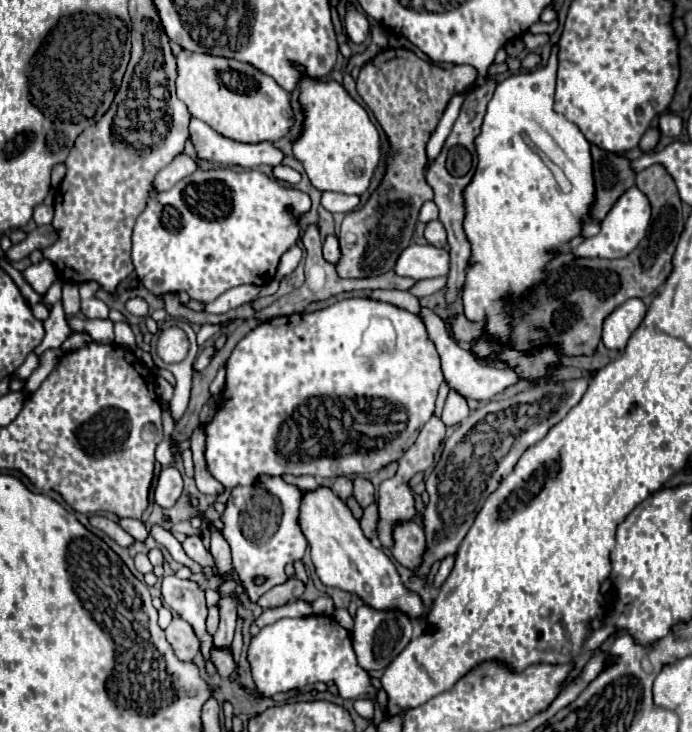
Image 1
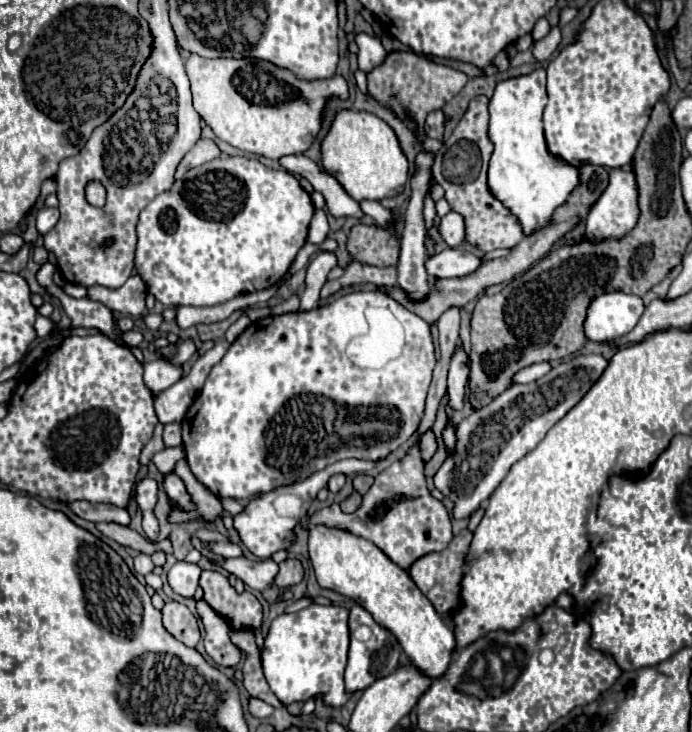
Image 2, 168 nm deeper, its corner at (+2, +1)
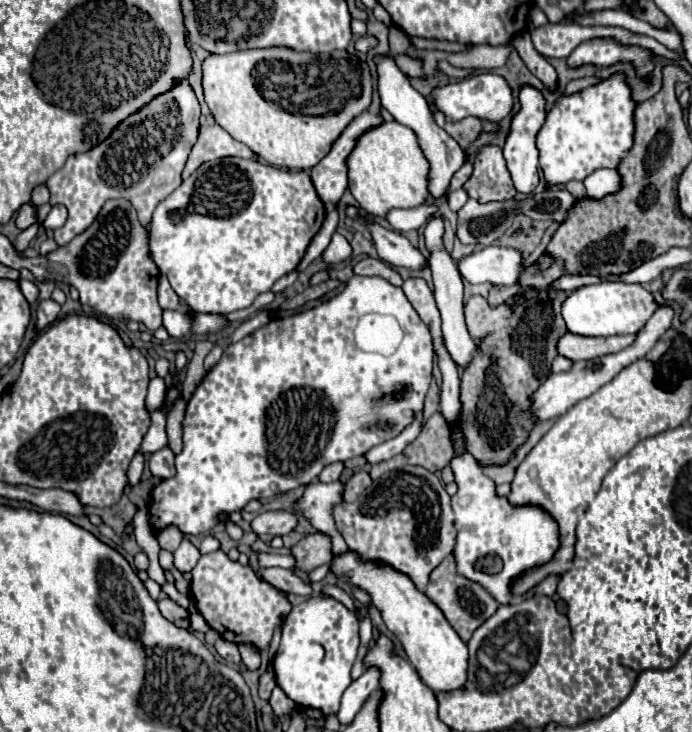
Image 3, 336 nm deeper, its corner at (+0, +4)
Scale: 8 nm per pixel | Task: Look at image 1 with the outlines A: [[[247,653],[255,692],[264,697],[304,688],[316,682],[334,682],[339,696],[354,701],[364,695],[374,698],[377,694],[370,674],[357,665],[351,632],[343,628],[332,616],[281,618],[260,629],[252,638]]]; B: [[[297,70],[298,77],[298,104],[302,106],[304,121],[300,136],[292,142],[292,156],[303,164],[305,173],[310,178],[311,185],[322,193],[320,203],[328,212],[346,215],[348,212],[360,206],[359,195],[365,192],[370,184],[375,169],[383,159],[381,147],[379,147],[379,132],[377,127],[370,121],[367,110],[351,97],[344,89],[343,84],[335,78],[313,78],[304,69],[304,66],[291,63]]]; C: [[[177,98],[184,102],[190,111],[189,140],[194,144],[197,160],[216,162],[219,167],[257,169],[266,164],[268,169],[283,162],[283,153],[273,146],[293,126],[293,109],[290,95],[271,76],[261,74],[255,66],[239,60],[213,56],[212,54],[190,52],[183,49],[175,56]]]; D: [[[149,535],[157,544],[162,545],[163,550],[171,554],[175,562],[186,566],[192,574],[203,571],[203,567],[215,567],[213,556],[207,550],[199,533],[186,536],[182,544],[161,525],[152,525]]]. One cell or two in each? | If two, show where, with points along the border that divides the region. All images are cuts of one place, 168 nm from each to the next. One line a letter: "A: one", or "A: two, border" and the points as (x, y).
A: one
B: two, border (322, 193), (325, 190), (331, 190), (358, 195)
C: two, border (191, 116), (202, 119), (226, 137), (252, 143), (262, 140), (271, 143)
D: two, border (181, 544), (181, 548), (202, 567)

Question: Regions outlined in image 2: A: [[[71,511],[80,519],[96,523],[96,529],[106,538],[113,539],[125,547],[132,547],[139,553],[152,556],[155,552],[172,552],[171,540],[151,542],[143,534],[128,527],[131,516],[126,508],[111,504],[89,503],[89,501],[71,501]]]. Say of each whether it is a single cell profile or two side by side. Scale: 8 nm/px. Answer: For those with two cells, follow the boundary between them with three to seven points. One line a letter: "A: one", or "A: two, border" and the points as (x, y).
A: two, border (96, 523), (99, 521), (111, 521), (127, 526)

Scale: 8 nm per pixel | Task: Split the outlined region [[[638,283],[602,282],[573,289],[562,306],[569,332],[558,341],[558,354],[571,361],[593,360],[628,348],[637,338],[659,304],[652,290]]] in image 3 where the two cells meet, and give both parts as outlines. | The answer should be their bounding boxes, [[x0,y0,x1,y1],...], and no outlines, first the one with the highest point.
[[562,282,659,337],[558,332,637,362]]

